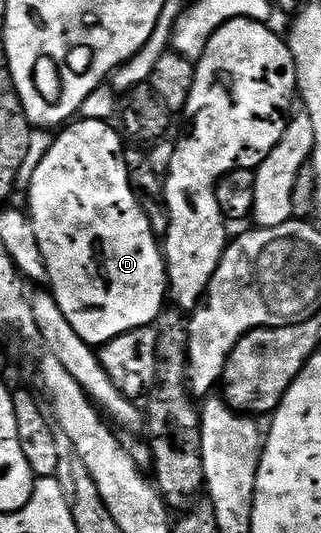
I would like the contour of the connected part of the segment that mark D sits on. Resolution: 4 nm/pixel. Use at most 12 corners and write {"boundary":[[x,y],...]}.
{"boundary":[[110,121],[64,125],[25,206],[98,348],[157,321],[167,264]]}

